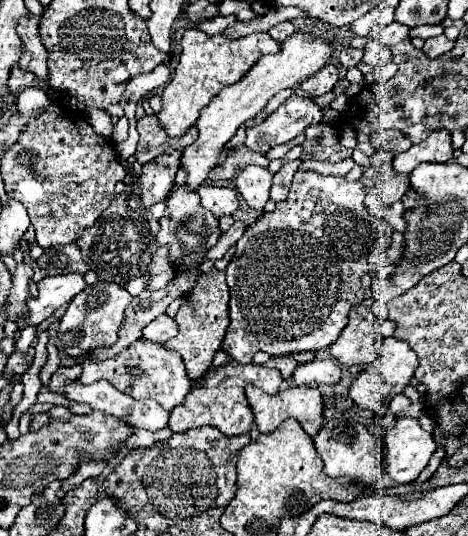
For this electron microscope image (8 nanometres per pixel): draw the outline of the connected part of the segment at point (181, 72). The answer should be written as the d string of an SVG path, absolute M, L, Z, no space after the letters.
M199 28L185 30L181 38L181 58L179 66L175 68L175 74L171 82L165 86L161 100L163 108L157 114L161 126L171 138L177 138L185 134L199 118L201 108L205 108L213 96L219 94L221 88L235 84L249 72L249 68L265 54L273 54L279 50L279 42L275 42L267 32L255 32L243 38L229 38L227 34L215 34L207 36Z

